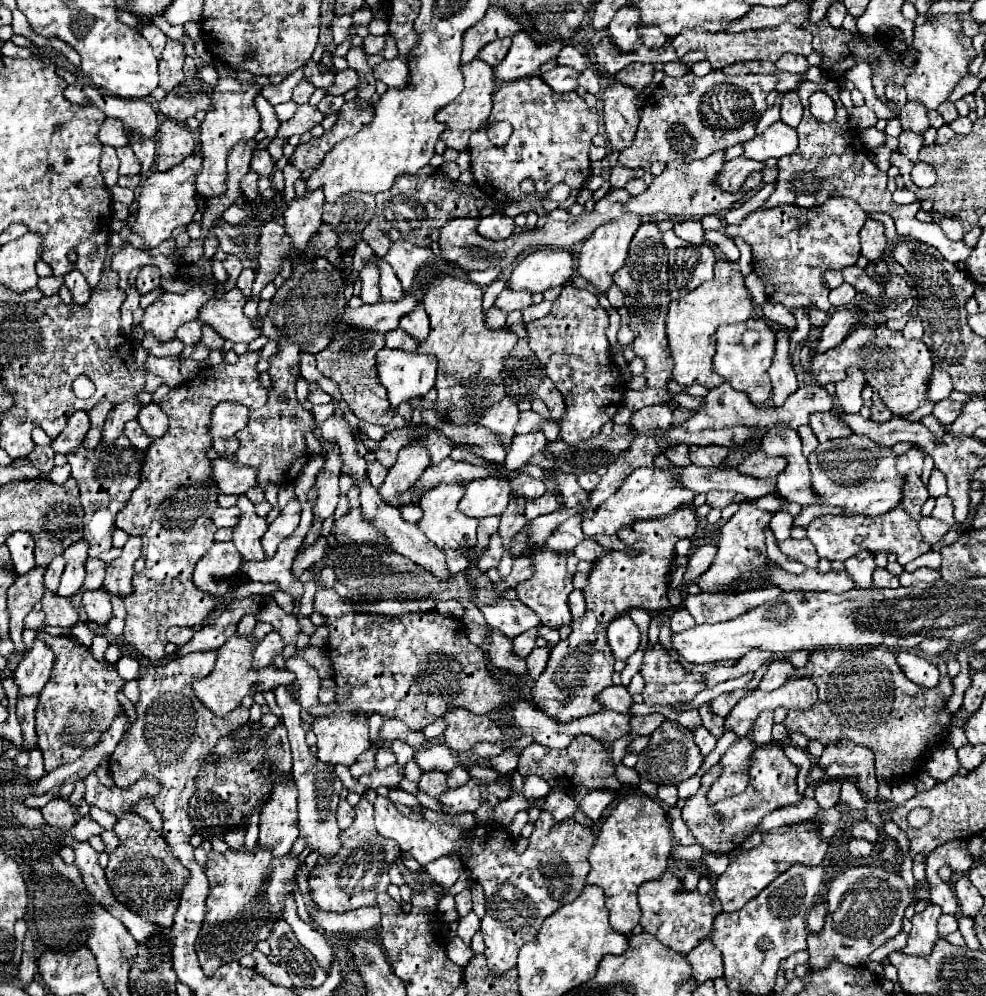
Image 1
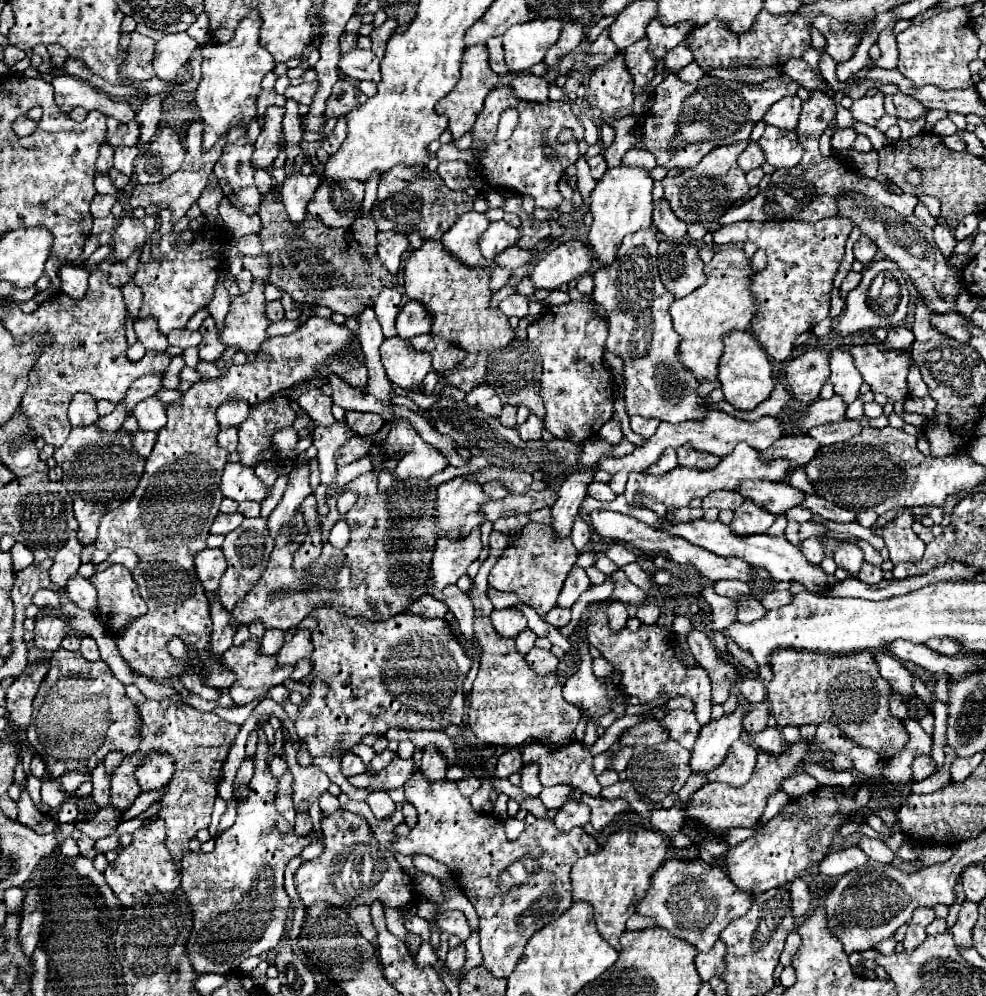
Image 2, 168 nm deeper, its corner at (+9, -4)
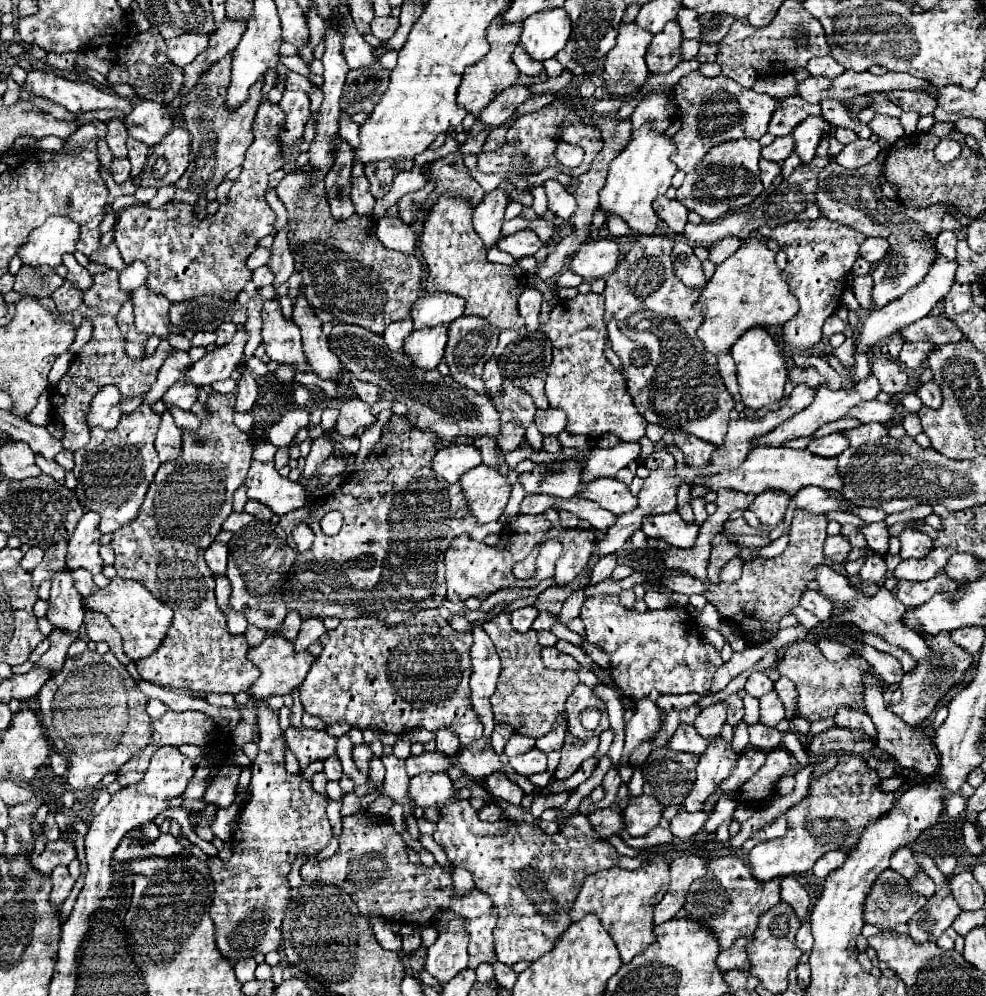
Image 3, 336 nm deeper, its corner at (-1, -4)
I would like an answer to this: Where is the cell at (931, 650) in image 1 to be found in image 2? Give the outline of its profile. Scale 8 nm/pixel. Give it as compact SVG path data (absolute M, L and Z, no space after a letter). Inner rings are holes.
M932 639L932 641L926 641L926 645L942 655L948 655L948 657L954 657L958 653L964 651L964 647L958 643L958 641L950 641L950 639Z

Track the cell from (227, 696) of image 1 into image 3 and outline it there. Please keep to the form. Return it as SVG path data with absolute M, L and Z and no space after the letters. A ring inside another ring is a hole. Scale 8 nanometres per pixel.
M266 635L266 639L258 647L248 649L248 659L260 669L260 677L250 687L250 697L256 699L266 699L270 695L286 695L294 687L300 687L314 663L314 657L308 651L294 653L294 645L280 635Z

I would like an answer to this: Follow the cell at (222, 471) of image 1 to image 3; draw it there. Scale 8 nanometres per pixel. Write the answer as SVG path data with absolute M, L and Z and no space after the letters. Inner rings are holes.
M252 461L244 485L248 489L248 499L256 499L268 505L276 515L284 515L290 509L300 509L310 503L310 497L306 497L302 485L290 481L288 477L282 477L274 469L272 461L270 463Z

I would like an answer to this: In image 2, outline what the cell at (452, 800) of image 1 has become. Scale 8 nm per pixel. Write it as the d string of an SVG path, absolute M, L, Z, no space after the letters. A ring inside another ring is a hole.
M420 771L404 783L404 793L406 803L414 805L418 811L418 823L400 839L398 851L404 855L430 855L444 863L458 881L464 879L460 889L480 917L480 949L484 955L484 967L496 977L508 977L514 971L526 941L538 929L570 909L570 869L576 859L588 853L598 853L602 847L582 827L574 827L564 833L554 827L552 819L536 819L530 825L534 829L528 827L518 839L510 841L502 821L494 815L484 817L476 813L470 799L460 795L454 781L428 781ZM452 799L458 799L458 807L462 799L462 819L458 809L458 821L452 813Z

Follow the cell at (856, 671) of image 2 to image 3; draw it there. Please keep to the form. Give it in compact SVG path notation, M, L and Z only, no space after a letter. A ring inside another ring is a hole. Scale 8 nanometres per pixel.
M812 641L790 643L778 659L778 673L796 683L796 717L806 719L808 723L834 717L840 707L864 711L864 677L868 675L868 669L870 665L858 653L832 663Z

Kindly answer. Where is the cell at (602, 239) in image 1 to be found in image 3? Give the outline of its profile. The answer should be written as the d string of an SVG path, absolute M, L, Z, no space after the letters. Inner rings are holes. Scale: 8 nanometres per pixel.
M644 125L632 133L628 147L610 163L606 185L600 189L600 207L622 217L628 223L630 235L622 237L624 245L634 245L640 237L654 235L660 229L662 219L654 211L652 201L660 193L666 193L666 189L670 187L670 179L678 169L670 159L672 151L672 139L666 139L664 133L656 133L648 125Z

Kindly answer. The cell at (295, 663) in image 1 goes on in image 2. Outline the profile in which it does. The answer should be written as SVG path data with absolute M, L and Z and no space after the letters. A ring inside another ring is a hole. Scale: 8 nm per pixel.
M296 629L292 639L284 643L284 647L278 651L278 663L280 665L296 665L302 657L312 655L312 643L310 643L310 631L308 629Z

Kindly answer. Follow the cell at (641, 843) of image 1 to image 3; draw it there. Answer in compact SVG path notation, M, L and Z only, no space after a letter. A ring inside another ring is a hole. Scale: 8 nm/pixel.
M650 853L646 863L642 863L634 871L614 865L606 871L588 875L584 879L578 899L574 901L570 917L572 921L580 921L586 913L598 915L604 929L614 939L620 951L622 963L628 963L638 953L642 953L646 945L654 941L652 911L654 911L654 905L660 901L660 897L666 893L666 889L668 889L668 861L664 859L662 853Z

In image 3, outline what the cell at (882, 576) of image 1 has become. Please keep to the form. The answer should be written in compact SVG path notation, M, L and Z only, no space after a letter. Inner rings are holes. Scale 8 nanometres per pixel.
M878 555L868 557L868 559L864 561L862 569L860 569L860 577L862 577L864 581L876 581L876 583L884 581L884 579L886 579L886 573L888 573L888 569L886 569L884 557L878 557Z

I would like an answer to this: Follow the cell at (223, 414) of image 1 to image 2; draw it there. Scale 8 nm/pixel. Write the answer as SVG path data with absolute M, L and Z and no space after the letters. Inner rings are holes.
M226 401L224 405L220 405L220 409L216 411L220 429L226 427L240 427L240 423L248 417L250 405L246 401Z

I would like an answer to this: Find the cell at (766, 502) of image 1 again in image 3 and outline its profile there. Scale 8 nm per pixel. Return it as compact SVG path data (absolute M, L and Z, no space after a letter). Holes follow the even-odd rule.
M832 511L832 513L826 513L826 519L828 521L832 521L832 519L836 519L838 523L852 523L852 525L866 525L864 521L860 521L860 517L856 517L856 515L852 515L852 513L846 513L846 511Z

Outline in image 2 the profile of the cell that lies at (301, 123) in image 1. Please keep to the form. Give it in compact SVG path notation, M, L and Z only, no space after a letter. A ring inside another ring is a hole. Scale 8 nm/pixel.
M348 77L336 81L336 93L326 101L326 117L344 117L358 107L358 89L350 83Z

